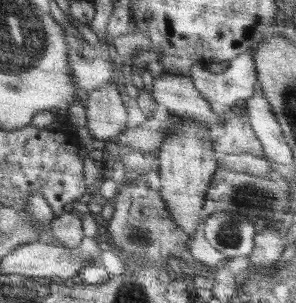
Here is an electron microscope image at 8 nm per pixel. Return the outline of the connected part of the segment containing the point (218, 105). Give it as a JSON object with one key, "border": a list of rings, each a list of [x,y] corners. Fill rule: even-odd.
{"border":[[[256,46],[229,61],[229,67],[220,73],[212,73],[200,63],[194,64],[188,74],[194,87],[211,105],[217,116],[223,116],[230,108],[252,96],[258,82],[254,54]]]}

